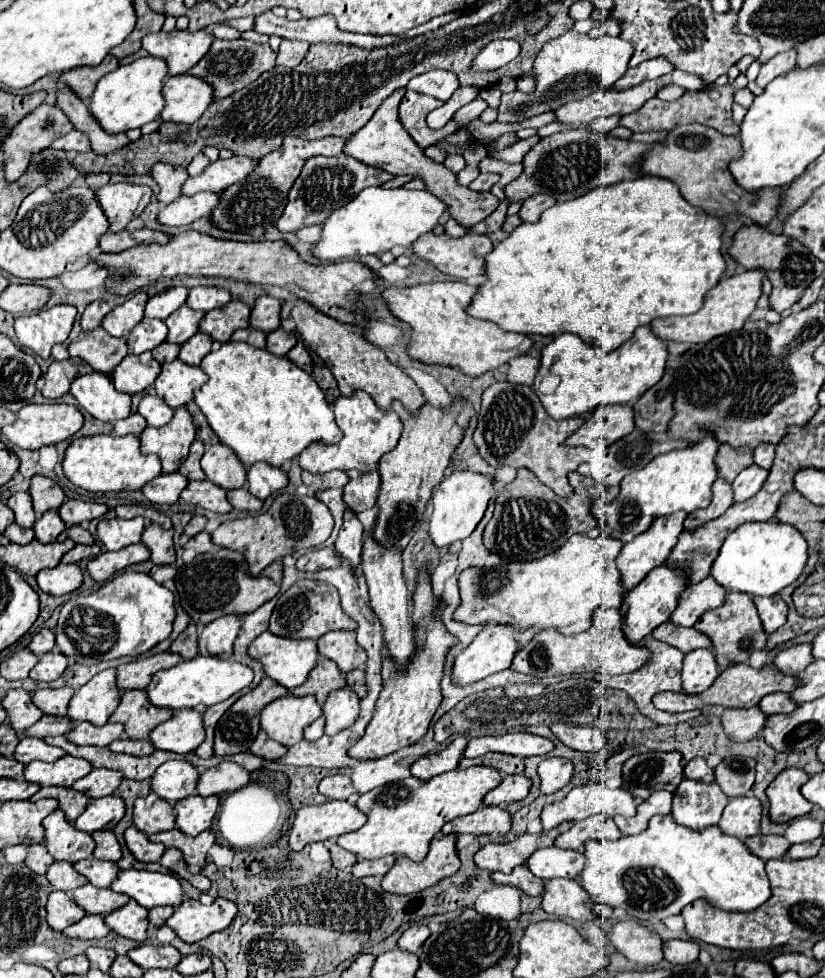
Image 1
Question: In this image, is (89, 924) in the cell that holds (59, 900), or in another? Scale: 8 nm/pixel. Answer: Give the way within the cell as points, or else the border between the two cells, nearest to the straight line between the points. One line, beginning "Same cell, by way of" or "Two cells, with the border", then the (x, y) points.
Two cells, with the border (63, 932), (66, 927), (77, 923), (87, 914)

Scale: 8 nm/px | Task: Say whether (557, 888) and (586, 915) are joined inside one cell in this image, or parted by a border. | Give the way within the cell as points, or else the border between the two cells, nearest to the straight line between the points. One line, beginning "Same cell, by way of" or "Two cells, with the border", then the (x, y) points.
Same cell, by way of (567, 903)

